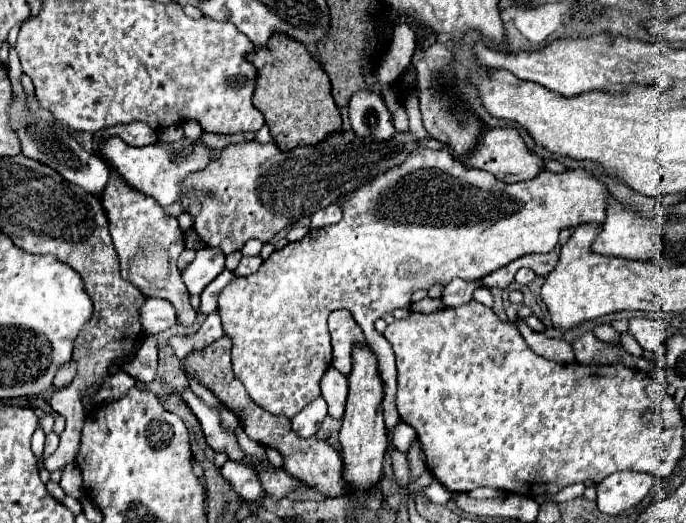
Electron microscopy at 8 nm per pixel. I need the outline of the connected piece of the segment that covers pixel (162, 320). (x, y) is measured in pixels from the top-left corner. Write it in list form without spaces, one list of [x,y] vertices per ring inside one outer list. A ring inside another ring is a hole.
[[[146,299],[140,307],[140,323],[146,335],[166,331],[176,325],[176,313],[166,299]]]

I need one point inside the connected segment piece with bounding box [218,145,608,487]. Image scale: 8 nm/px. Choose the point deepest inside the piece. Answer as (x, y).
(370, 264)

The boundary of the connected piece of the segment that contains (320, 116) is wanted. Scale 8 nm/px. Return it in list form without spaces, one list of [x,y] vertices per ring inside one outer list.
[[[274,33],[270,45],[248,53],[246,61],[256,65],[254,107],[264,115],[270,135],[280,149],[288,151],[298,145],[314,145],[326,139],[326,135],[342,129],[342,117],[330,95],[326,71],[306,45],[284,33]]]

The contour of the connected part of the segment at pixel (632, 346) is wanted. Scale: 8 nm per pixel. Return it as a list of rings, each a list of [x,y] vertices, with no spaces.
[[[622,333],[622,343],[620,343],[630,355],[636,355],[636,357],[642,357],[644,355],[644,349],[628,335],[628,333]]]

